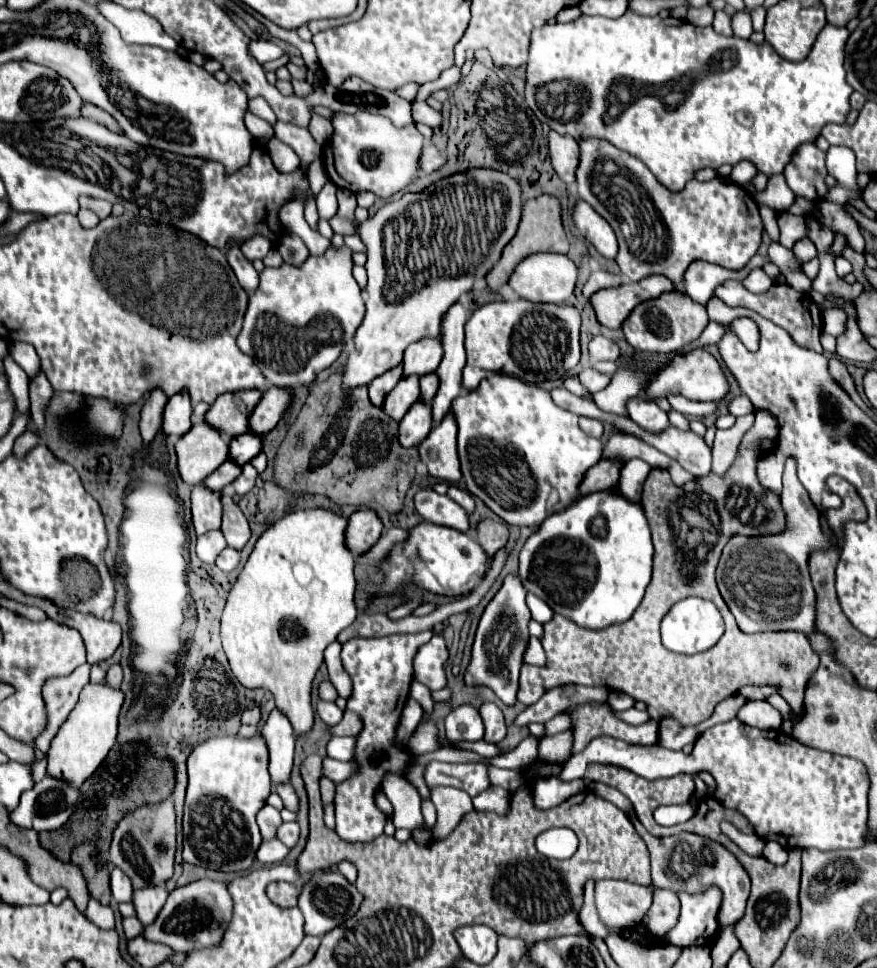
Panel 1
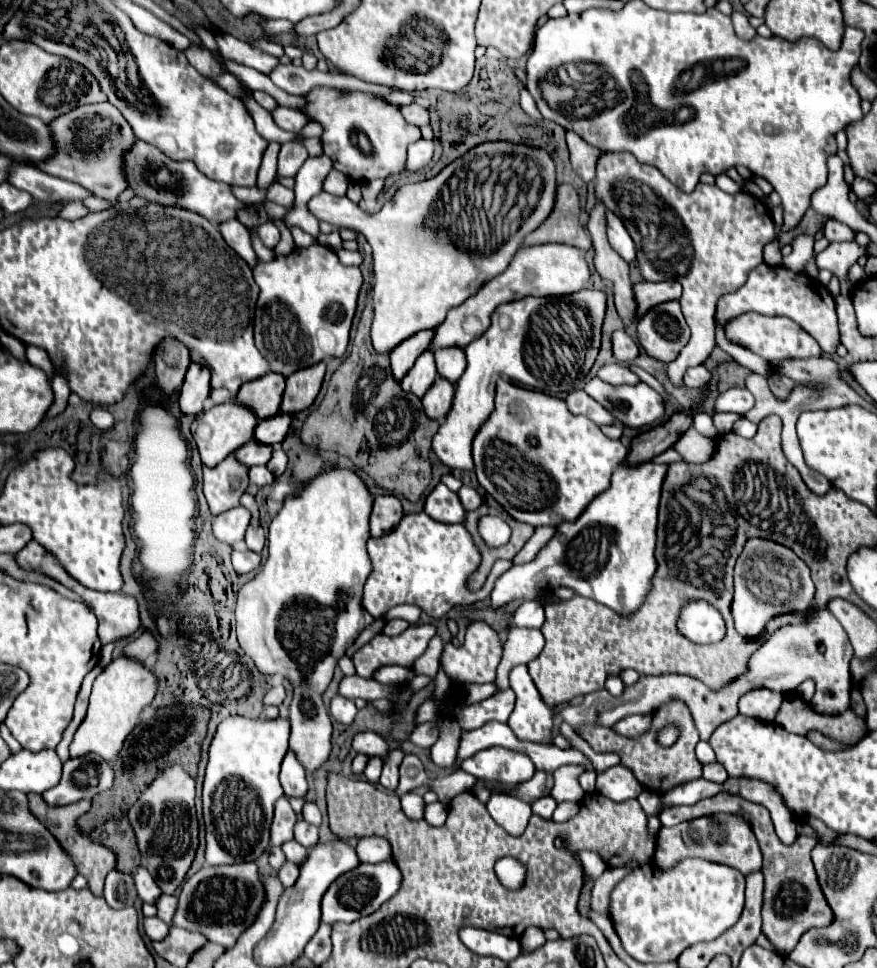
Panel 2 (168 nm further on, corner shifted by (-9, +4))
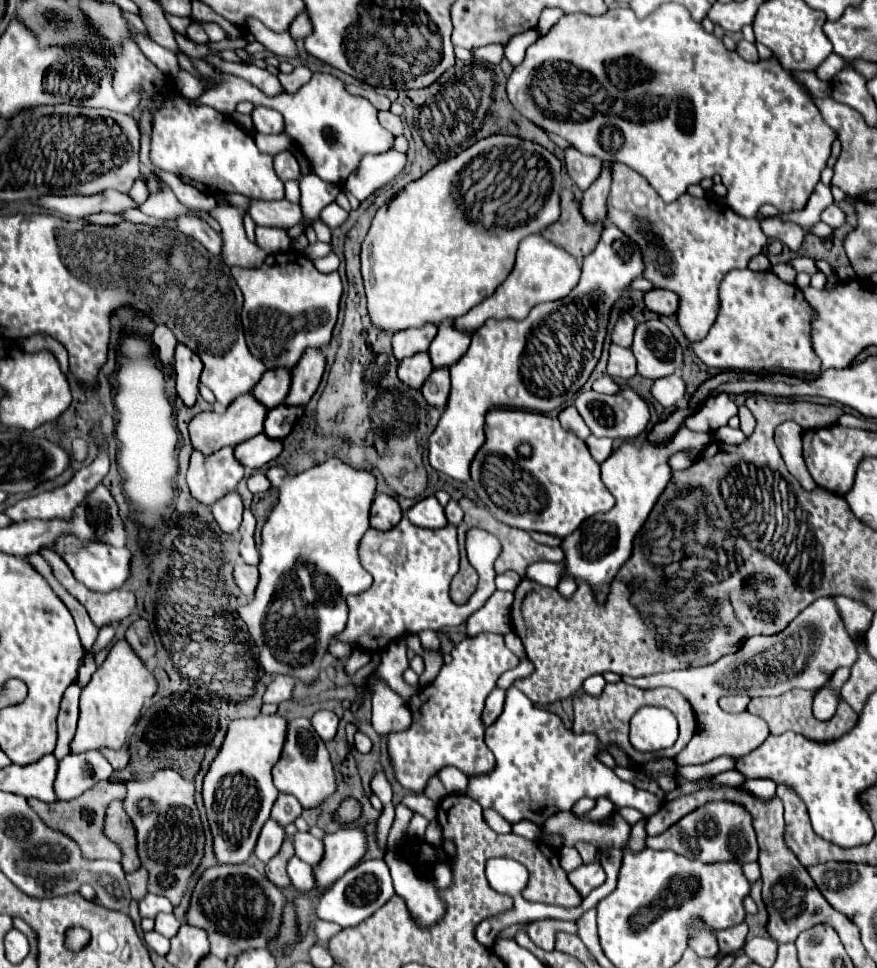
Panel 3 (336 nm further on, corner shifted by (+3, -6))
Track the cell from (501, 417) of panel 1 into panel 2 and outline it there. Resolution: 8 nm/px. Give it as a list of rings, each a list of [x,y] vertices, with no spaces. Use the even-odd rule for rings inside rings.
[[[500,379],[496,387],[496,409],[478,431],[472,443],[472,455],[478,483],[506,509],[510,517],[534,527],[556,527],[564,521],[576,521],[590,501],[610,487],[610,477],[622,459],[626,459],[628,449],[620,441],[602,435],[600,427],[588,417],[572,415],[562,399],[522,389]]]

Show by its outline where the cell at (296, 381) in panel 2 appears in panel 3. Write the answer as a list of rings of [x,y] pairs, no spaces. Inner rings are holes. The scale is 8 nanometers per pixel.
[[[306,351],[302,359],[292,369],[292,385],[284,399],[284,405],[288,407],[304,407],[314,391],[318,389],[318,383],[322,379],[326,361],[322,351]]]

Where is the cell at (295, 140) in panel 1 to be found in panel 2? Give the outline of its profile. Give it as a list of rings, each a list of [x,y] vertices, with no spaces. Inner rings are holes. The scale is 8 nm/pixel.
[[[278,105],[274,111],[272,111],[272,117],[274,117],[274,123],[284,129],[284,131],[290,131],[290,133],[298,133],[306,123],[306,115],[300,111],[300,109],[292,109],[292,107],[282,107]]]

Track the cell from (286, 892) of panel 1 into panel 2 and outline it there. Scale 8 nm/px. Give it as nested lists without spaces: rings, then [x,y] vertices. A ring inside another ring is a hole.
[[[286,861],[286,863],[280,867],[280,871],[278,871],[278,879],[282,881],[284,887],[294,885],[294,881],[298,879],[298,865],[292,863],[292,861]]]

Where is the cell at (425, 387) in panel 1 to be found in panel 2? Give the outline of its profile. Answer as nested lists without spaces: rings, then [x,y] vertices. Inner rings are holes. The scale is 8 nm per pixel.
[[[442,347],[438,349],[436,355],[436,365],[438,365],[438,373],[442,377],[446,377],[448,381],[456,383],[458,377],[464,373],[466,369],[466,355],[464,355],[464,349],[460,347]]]

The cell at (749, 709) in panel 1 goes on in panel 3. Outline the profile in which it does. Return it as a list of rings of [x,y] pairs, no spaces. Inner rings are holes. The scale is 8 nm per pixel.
[[[736,695],[736,697],[722,697],[720,699],[720,707],[726,713],[744,713],[748,703],[750,703],[748,695]]]

